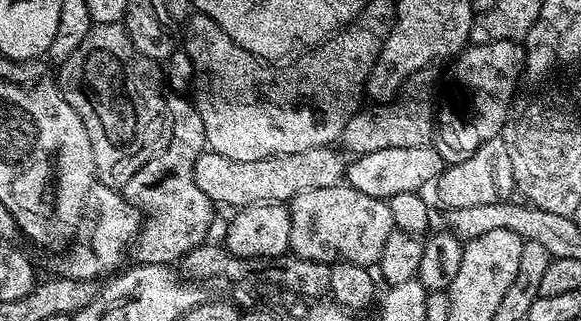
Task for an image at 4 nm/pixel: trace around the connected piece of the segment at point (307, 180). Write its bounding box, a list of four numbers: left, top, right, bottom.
[195,146,349,209]

